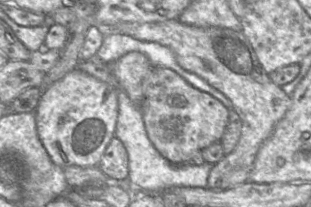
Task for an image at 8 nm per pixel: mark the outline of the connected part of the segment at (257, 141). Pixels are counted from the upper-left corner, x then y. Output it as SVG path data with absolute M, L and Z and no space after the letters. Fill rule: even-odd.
M177 19L122 22L105 31L119 32L138 40L157 42L169 47L184 70L202 78L229 99L241 120L241 135L235 148L212 165L207 189L226 190L248 181L261 145L288 111L291 98L264 72L244 34L227 28L187 25Z

